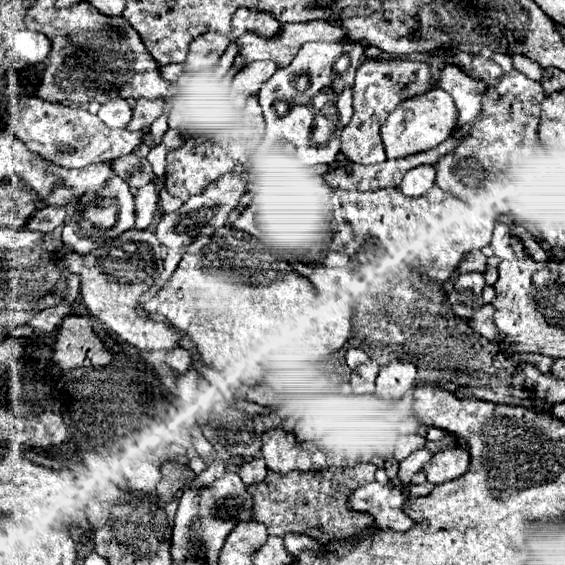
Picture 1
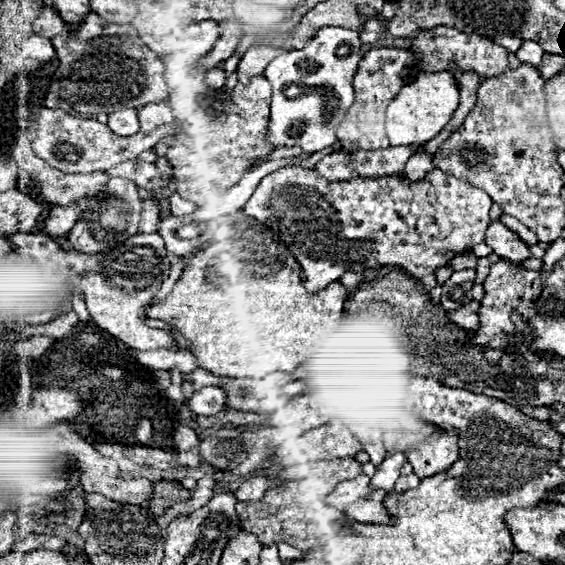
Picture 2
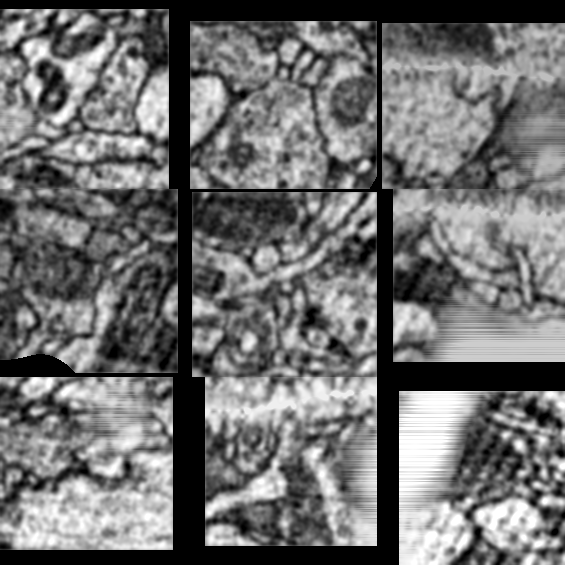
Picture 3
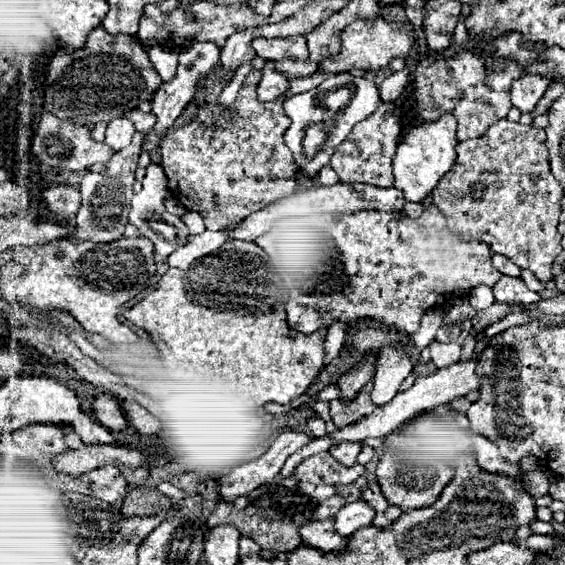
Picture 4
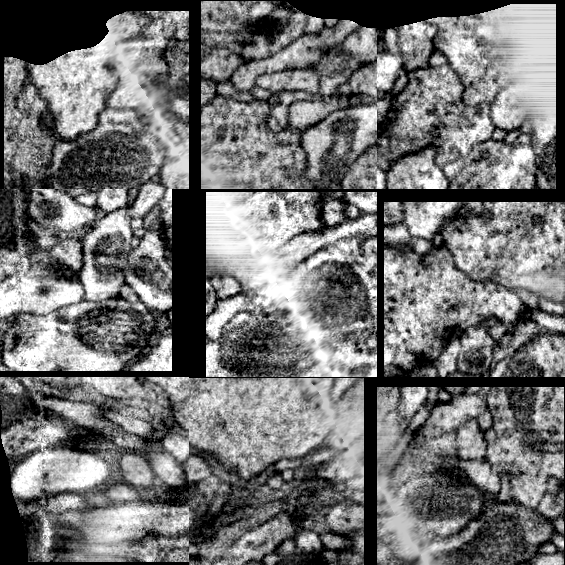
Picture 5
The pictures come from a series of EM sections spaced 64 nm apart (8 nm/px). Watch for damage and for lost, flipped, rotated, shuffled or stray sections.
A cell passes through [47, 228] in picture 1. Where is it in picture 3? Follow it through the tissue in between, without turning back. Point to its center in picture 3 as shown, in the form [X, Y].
[205, 337]

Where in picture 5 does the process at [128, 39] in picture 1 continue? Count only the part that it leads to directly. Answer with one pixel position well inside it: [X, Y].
[103, 168]

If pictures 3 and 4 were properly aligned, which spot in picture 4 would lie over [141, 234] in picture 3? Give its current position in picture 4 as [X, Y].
[181, 489]

